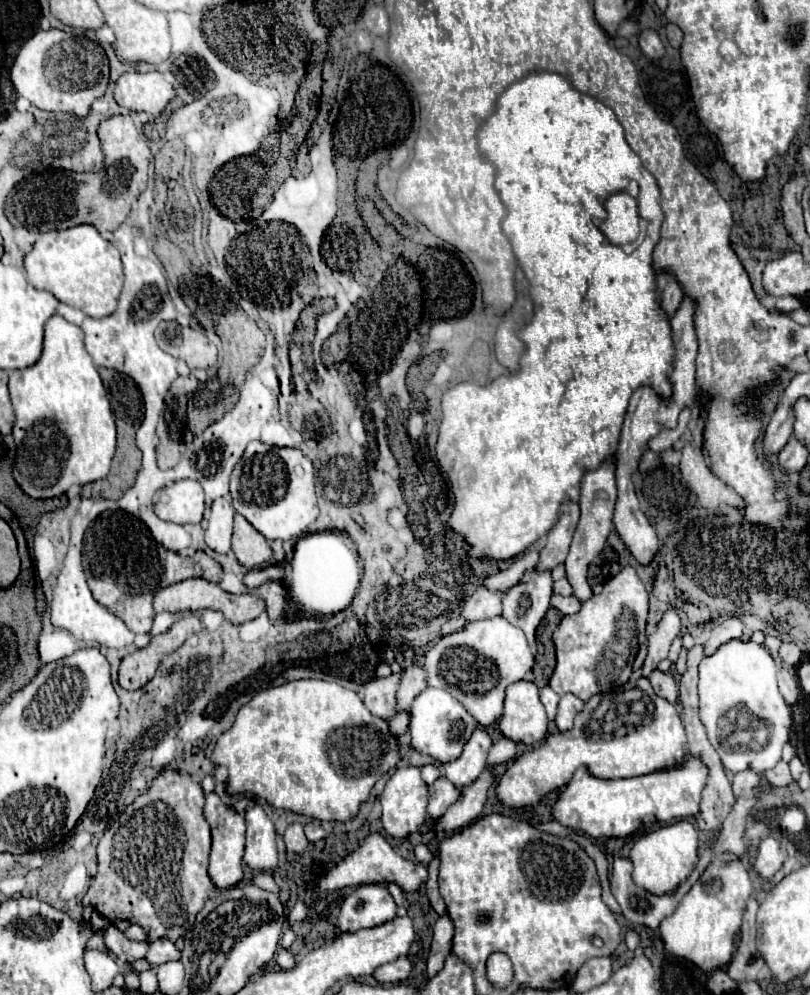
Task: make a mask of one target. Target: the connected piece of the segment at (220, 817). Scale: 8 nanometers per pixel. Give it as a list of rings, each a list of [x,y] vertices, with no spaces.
[[[212,792],[206,798],[204,818],[212,828],[212,852],[210,852],[210,868],[208,874],[212,878],[214,888],[226,890],[236,886],[242,880],[242,854],[244,854],[244,816],[236,810],[222,804],[222,800]]]

